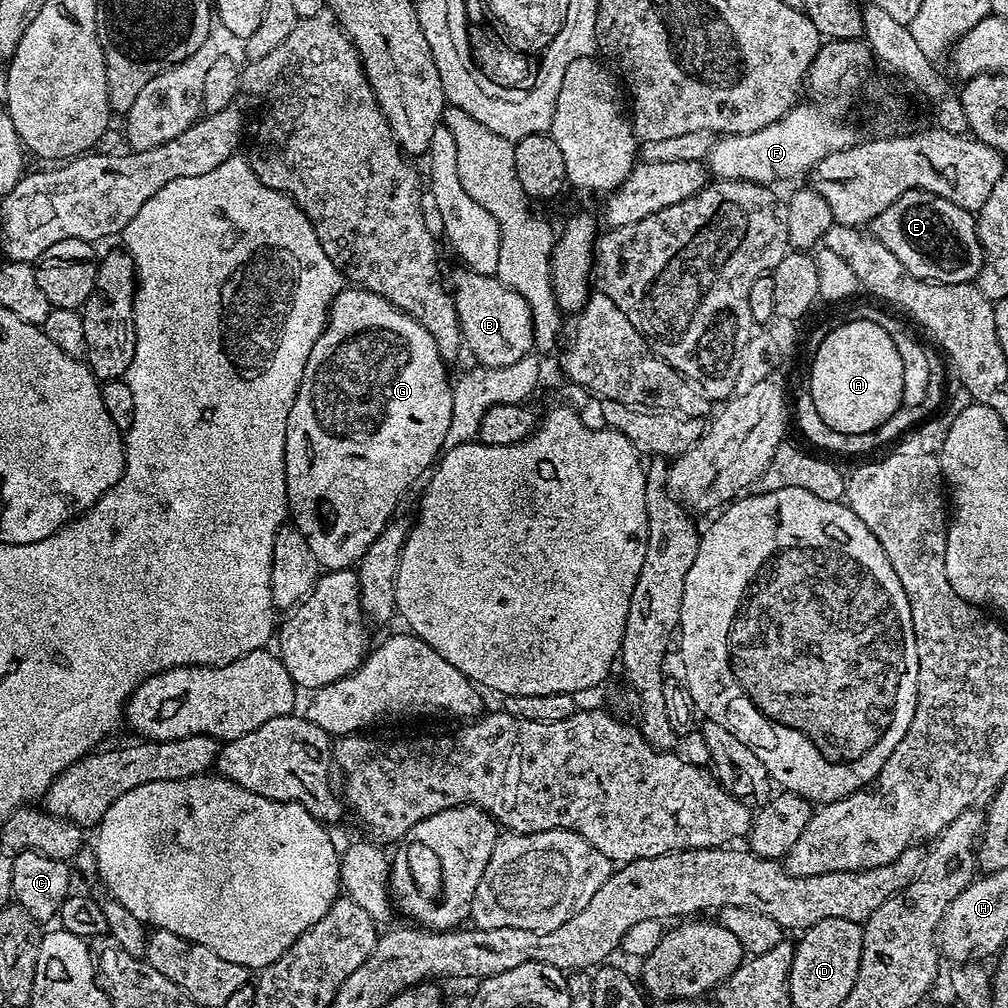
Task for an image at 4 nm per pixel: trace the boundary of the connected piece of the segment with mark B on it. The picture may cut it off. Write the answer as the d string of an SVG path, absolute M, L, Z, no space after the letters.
M460 268L454 276L452 295L459 318L461 341L481 367L506 367L535 347L535 327L527 297L504 283L495 275L482 275Z

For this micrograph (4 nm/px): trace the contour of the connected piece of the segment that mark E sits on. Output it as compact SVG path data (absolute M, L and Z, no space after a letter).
M917 190L902 194L902 198L898 198L890 206L886 206L886 210L882 210L882 214L878 214L872 219L870 232L878 242L882 242L882 246L886 246L886 250L890 250L890 254L894 254L894 258L898 258L898 262L902 262L902 266L906 266L906 270L910 270L912 276L917 276L919 280L932 280L935 284L971 284L979 277L980 271L984 269L986 257L984 248L980 245L980 239L978 238L976 216L966 211L965 208L954 206L954 202L946 202L946 198L938 198L929 192Z

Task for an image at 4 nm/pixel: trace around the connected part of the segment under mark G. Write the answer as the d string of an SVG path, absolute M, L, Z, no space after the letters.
M359 286L345 287L336 295L332 310L328 313L325 330L318 342L314 342L314 350L310 350L294 406L290 406L290 418L286 422L286 486L290 520L300 531L302 538L306 538L310 550L314 550L314 558L318 558L321 569L335 570L358 565L367 548L392 519L398 508L396 503L407 494L408 487L437 463L450 425L453 389L453 381L448 380L448 372L444 368L447 368L446 361L438 354L434 338L420 323L407 316L402 309L393 306L389 300Z

